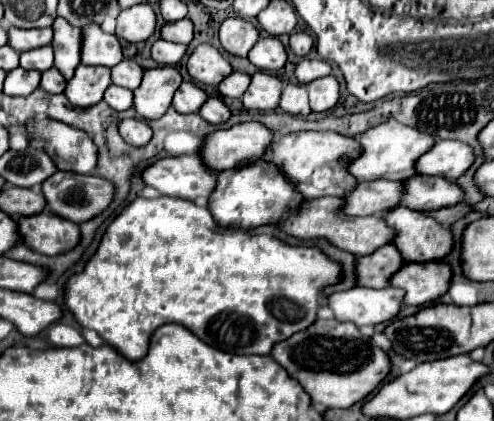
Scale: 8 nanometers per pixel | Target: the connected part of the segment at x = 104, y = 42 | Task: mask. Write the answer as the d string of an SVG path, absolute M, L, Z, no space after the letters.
M97 24L83 28L83 48L81 48L81 62L93 66L117 66L123 60L121 44L117 36L105 34Z

